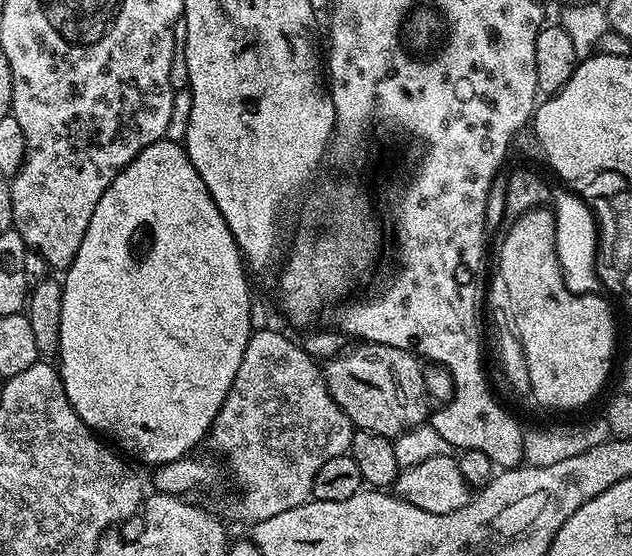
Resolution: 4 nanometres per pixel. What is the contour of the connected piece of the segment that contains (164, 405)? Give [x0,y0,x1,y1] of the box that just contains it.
[58,138,254,466]

